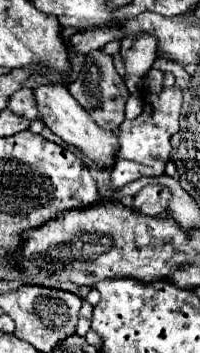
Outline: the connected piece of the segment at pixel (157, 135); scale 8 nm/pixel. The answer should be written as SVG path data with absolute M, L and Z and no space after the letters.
M177 86L163 88L163 92L157 96L145 93L143 114L135 120L125 120L119 126L121 150L117 154L117 162L110 170L110 187L113 190L120 189L141 177L160 176L165 172L166 163L170 160L171 136L179 130L181 104L183 104L183 98Z

